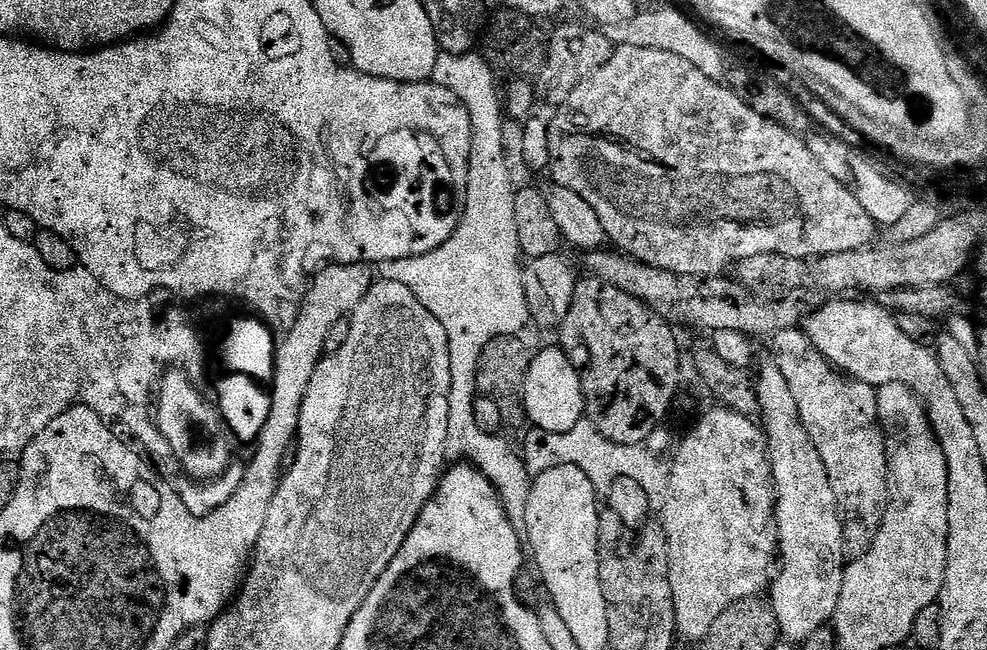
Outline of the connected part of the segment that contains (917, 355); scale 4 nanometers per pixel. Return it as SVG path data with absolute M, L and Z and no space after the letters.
M832 298L829 304L821 306L817 312L812 312L802 324L802 331L808 336L809 342L840 372L854 380L879 386L882 383L894 383L903 374L909 373L915 367L929 363L928 352L919 348L902 329L896 325L897 317L886 310L883 303L875 304L872 298Z

